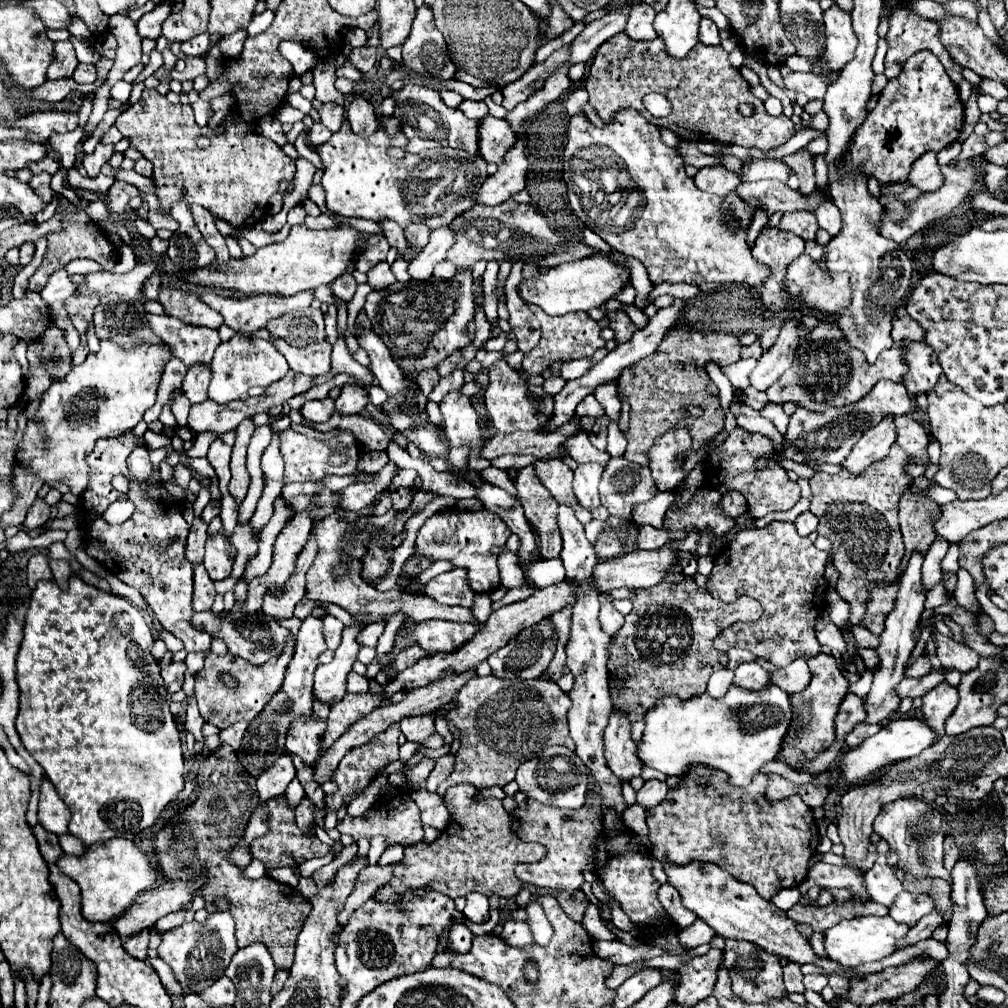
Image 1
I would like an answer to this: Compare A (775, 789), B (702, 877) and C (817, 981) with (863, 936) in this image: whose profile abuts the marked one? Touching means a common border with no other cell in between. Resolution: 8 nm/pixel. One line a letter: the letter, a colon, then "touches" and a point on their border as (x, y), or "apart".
A: apart
B: touches (838, 963)
C: apart

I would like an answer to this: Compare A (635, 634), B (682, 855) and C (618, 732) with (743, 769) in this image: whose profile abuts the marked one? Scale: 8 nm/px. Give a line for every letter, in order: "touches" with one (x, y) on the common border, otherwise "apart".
A: touches (673, 695)
B: touches (713, 767)
C: touches (636, 755)

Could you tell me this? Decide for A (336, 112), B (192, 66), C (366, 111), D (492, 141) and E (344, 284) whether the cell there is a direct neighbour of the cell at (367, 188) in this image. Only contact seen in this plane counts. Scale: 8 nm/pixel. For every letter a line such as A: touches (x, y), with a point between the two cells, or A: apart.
A: touches (340, 126)
B: apart
C: touches (357, 132)
D: touches (483, 158)
E: apart

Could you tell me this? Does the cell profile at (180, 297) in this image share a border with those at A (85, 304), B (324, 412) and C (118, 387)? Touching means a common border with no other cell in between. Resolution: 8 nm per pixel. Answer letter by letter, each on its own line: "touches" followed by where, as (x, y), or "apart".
A: apart
B: apart
C: apart

